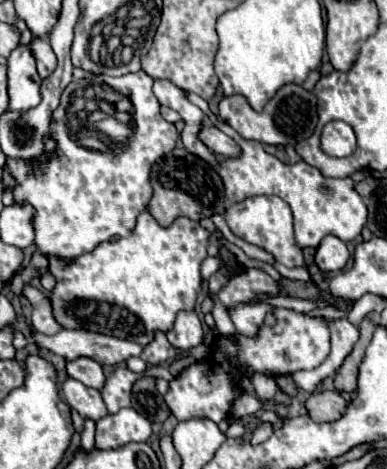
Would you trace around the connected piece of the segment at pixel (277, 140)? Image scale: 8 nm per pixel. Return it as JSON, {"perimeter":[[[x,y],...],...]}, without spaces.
{"perimeter":[[[286,84],[264,106],[262,114],[248,108],[248,102],[242,96],[228,96],[228,98],[222,98],[220,102],[220,118],[246,140],[256,140],[256,142],[274,144],[274,146],[294,146],[296,142],[312,136],[316,128],[316,122],[318,122],[316,96],[298,84]]]}

